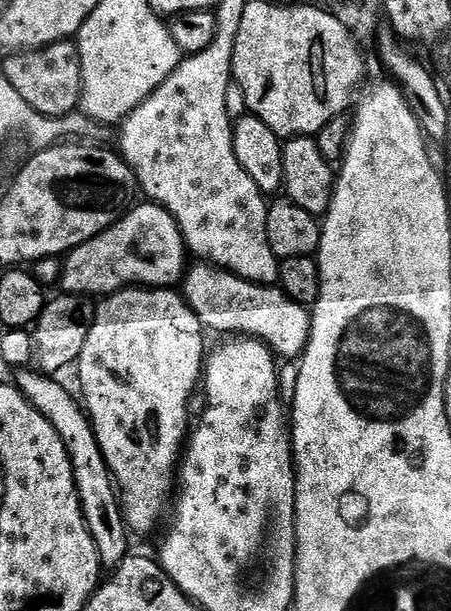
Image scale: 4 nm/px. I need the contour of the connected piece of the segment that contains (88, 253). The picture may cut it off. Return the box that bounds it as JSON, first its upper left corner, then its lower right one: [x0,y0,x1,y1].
[61,204,188,296]

